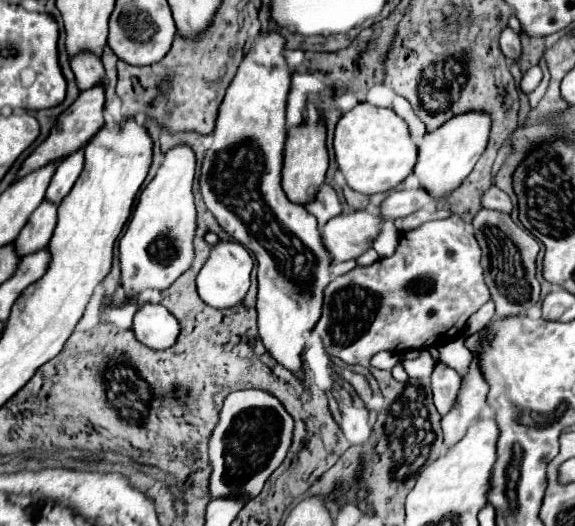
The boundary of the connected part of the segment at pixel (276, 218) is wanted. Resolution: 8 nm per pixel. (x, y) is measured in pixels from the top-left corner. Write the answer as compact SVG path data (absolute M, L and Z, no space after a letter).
M259 33L255 51L239 65L219 107L213 143L201 165L199 193L217 223L257 259L257 313L265 349L283 367L303 377L303 333L311 331L321 315L323 291L331 281L331 257L323 247L317 219L303 205L291 203L281 189L285 105L291 85L283 51L285 39L279 33Z

